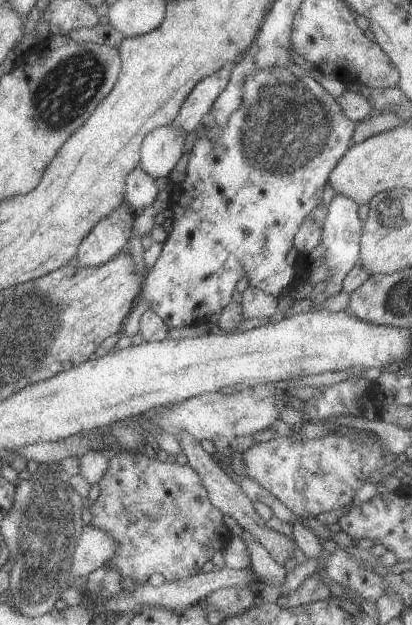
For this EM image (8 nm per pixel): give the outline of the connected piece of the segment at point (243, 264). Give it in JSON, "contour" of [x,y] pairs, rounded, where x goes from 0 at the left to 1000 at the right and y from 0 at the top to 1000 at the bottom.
{"contour":[[[665,107],[663,110],[621,110],[597,125],[592,133],[590,165],[558,184],[551,200],[539,205],[522,224],[505,221],[505,211],[488,203],[478,210],[473,234],[461,243],[449,290],[425,296],[413,312],[413,328],[405,336],[408,349],[420,358],[420,370],[398,386],[393,403],[374,427],[357,432],[357,440],[345,456],[345,469],[337,482],[369,485],[367,494],[396,509],[405,523],[464,523],[483,518],[505,517],[505,510],[517,501],[534,501],[549,488],[566,482],[566,469],[575,450],[600,442],[609,458],[626,464],[675,475],[701,466],[706,454],[716,450],[721,434],[697,421],[697,403],[714,395],[714,379],[726,370],[743,344],[760,338],[782,322],[789,301],[796,298],[796,283],[808,269],[823,261],[825,254],[847,242],[854,234],[862,195],[837,184],[828,170],[816,163],[811,152],[799,150],[774,131],[750,118],[733,125],[718,123],[701,110]]]}

